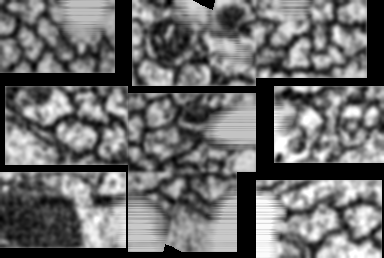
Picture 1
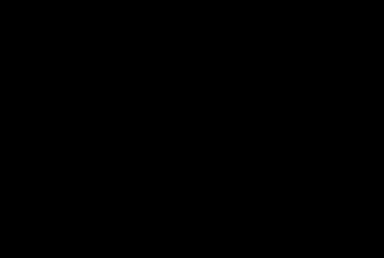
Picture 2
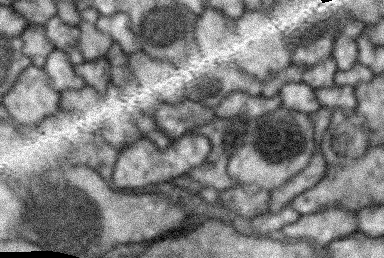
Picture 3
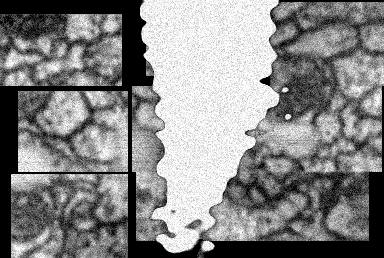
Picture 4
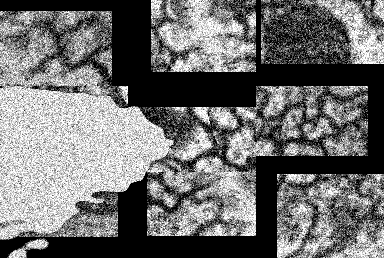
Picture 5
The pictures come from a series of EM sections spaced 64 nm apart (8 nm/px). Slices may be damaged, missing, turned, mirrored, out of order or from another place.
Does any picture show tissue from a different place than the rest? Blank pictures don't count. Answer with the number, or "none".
none

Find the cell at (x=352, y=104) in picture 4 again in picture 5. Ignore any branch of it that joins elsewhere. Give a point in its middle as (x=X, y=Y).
(x=339, y=111)

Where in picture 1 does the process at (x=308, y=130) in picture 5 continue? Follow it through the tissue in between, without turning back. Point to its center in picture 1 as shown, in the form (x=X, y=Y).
(x=321, y=61)

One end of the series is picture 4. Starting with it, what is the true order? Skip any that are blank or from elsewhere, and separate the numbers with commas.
4, 3, 1, 5

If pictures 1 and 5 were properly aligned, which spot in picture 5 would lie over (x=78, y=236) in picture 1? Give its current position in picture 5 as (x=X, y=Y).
(x=352, y=58)

